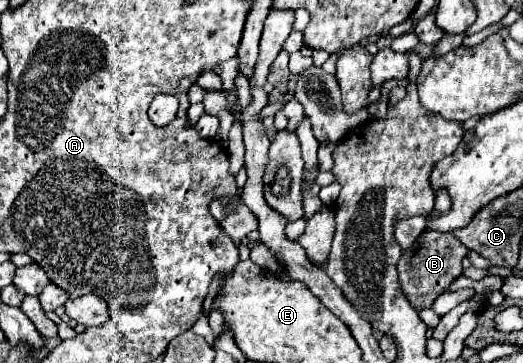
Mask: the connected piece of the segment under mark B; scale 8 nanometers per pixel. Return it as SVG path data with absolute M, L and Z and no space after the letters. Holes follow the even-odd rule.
M423 232L419 236L417 244L413 244L413 248L409 248L397 262L399 286L401 286L403 294L407 296L409 304L417 312L423 308L431 308L435 298L439 294L443 294L455 278L459 278L463 274L461 262L465 256L467 256L467 248L453 234L437 236L437 232ZM405 258L409 262L409 270L405 270Z

